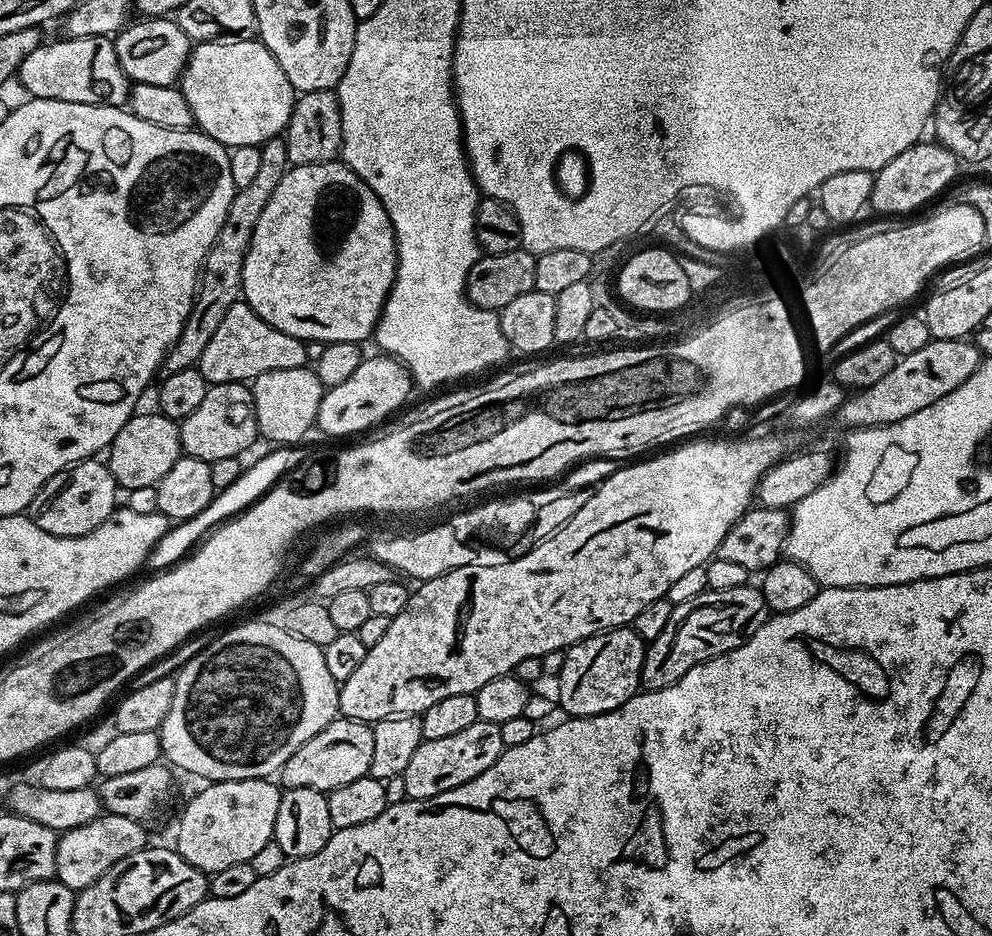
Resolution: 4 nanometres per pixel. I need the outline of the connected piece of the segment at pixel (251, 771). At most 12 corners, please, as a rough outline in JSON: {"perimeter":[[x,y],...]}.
{"perimeter":[[267,619],[175,673],[173,769],[259,780],[340,711],[323,648]]}

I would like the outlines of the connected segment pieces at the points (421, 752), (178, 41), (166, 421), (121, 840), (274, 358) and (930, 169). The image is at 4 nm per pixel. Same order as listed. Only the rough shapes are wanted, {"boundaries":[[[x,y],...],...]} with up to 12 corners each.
{"boundaries":[[[499,724],[421,740],[403,775],[433,800],[478,778],[504,750]],[[168,16],[133,19],[113,44],[129,81],[175,85],[193,40]],[[133,414],[106,452],[124,490],[156,486],[182,455],[179,423]],[[101,814],[56,837],[55,879],[75,893],[149,840]],[[249,304],[226,310],[198,367],[209,385],[308,360]],[[935,142],[902,150],[875,173],[871,211],[900,216],[957,179]]]}

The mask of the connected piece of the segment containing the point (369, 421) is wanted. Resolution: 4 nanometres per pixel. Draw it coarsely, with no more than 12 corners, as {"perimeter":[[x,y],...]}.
{"perimeter":[[387,354],[369,355],[327,389],[315,427],[352,436],[414,392]]}

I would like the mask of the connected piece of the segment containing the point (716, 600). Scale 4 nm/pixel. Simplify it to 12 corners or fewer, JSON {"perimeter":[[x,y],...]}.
{"perimeter":[[759,587],[675,605],[641,685],[678,682],[745,644],[769,615]]}

